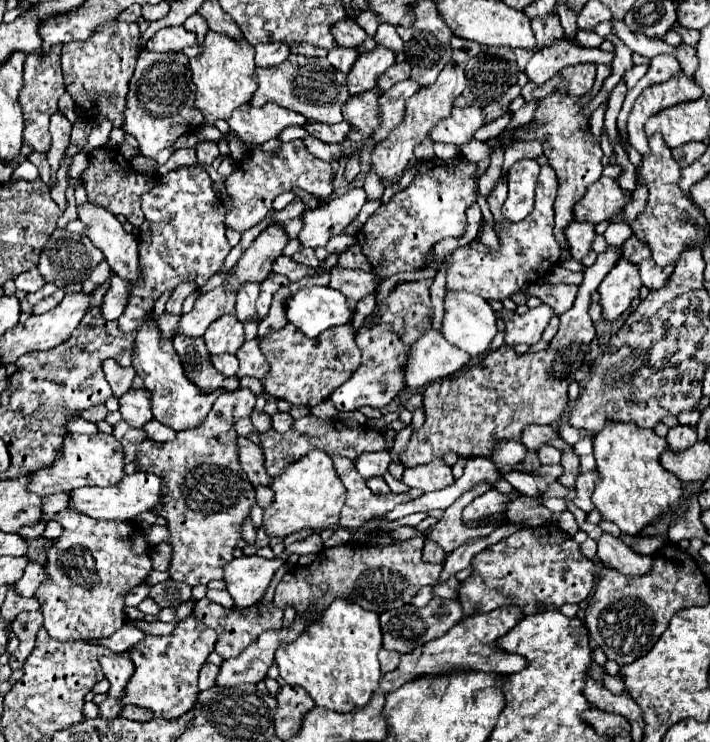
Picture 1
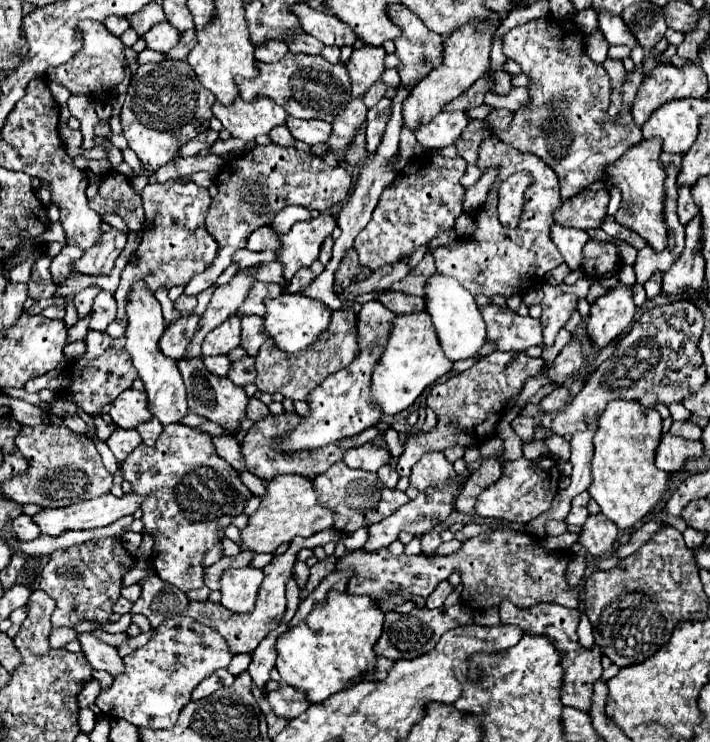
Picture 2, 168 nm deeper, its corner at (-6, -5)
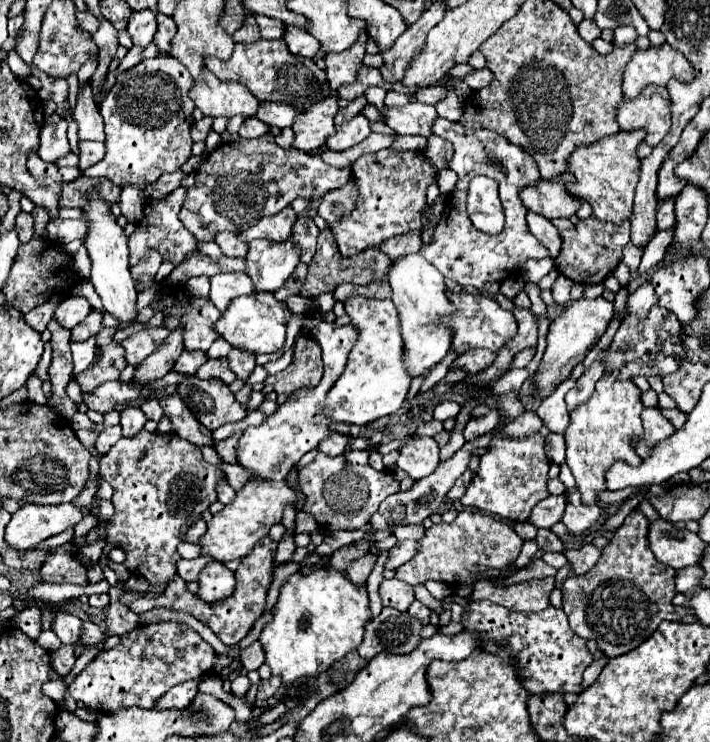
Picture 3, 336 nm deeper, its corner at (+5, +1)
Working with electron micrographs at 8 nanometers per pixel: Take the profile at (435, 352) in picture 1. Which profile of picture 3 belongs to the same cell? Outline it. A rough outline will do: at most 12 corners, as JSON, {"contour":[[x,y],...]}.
{"contour":[[389,299],[343,305],[357,341],[321,415],[369,425],[411,385]]}

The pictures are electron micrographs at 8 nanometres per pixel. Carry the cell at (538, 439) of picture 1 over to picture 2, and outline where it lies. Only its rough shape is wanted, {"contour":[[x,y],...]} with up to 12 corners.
{"contour":[[516,417],[512,427],[522,443],[530,443],[536,433],[534,417]]}

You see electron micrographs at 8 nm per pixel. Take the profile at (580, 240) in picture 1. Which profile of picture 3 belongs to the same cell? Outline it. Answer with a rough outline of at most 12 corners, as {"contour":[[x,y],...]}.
{"contour":[[527,213],[527,227],[557,257],[561,235],[549,219]]}

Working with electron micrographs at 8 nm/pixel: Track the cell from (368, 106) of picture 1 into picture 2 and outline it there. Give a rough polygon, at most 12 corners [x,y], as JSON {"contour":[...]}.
{"contour":[[352,99],[332,123],[326,145],[348,147],[366,123],[368,107]]}

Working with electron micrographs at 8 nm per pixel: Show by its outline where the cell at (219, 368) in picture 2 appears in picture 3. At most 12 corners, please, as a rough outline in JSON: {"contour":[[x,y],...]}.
{"contour":[[183,351],[173,371],[195,375],[207,355]]}

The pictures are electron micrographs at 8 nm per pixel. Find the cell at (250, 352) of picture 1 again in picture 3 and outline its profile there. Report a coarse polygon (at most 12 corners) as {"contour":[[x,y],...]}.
{"contour":[[207,359],[195,373],[199,379],[233,383],[227,359]]}

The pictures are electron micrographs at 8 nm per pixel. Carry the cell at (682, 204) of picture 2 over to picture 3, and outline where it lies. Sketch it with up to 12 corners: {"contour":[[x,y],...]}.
{"contour":[[661,201],[655,219],[659,231],[675,225],[673,203]]}

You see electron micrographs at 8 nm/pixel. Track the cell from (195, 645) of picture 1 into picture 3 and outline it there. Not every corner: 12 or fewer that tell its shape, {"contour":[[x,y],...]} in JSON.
{"contour":[[147,623],[67,691],[107,713],[151,709],[213,669],[185,623]]}

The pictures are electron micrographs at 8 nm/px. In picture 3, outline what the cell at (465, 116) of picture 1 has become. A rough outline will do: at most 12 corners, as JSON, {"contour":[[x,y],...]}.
{"contour":[[411,101],[383,107],[383,123],[397,135],[429,137],[433,105]]}

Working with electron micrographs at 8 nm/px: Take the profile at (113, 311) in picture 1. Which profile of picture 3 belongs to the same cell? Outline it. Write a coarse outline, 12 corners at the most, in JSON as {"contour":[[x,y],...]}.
{"contour":[[67,297],[53,319],[65,329],[91,313],[85,297]]}

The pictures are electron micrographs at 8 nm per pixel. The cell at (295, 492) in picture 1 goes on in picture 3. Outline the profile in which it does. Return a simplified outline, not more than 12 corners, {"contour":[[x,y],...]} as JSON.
{"contour":[[257,481],[207,523],[201,555],[245,557],[293,503],[285,481]]}

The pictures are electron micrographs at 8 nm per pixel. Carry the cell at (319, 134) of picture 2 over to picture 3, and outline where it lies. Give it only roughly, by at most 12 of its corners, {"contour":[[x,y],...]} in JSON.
{"contour":[[259,103],[255,117],[279,129],[291,127],[299,111],[285,103]]}

